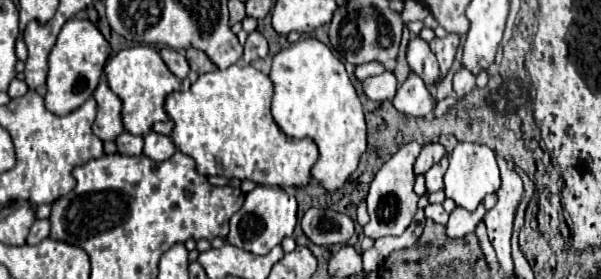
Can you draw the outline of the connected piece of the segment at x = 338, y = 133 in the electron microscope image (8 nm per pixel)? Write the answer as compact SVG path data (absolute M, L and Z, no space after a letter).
M308 36L300 42L292 42L288 48L280 50L272 58L272 70L270 78L274 82L274 98L272 98L272 116L276 124L284 130L284 134L294 138L310 136L320 150L320 158L312 168L312 176L330 192L338 190L348 176L356 170L360 156L366 152L366 122L362 104L358 100L358 94L348 78L348 72L340 58L332 54L332 50L322 44L320 40Z

